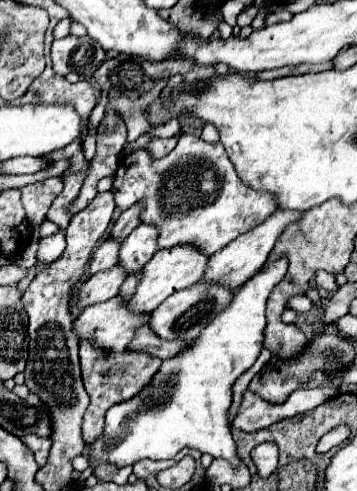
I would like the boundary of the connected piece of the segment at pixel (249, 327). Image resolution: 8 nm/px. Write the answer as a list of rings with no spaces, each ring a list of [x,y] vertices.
[[[277,260],[259,274],[255,274],[251,280],[247,280],[245,286],[233,294],[233,302],[227,306],[227,310],[223,310],[223,314],[217,314],[215,322],[211,322],[211,326],[207,326],[203,334],[199,334],[199,338],[189,346],[189,350],[179,354],[179,358],[171,358],[161,364],[159,374],[155,374],[155,380],[147,386],[147,390],[143,390],[141,394],[137,394],[127,402],[109,408],[105,416],[105,436],[97,438],[91,444],[91,454],[101,462],[111,462],[123,468],[123,466],[133,466],[137,460],[143,458],[153,458],[153,460],[175,458],[175,454],[181,448],[189,446],[197,448],[199,452],[207,452],[213,458],[223,458],[237,468],[241,464],[241,458],[237,456],[237,446],[233,442],[231,428],[227,424],[227,410],[231,406],[231,386],[245,370],[253,366],[253,362],[261,352],[263,330],[265,330],[265,302],[271,290],[283,280],[285,270],[287,270],[287,260]]]

